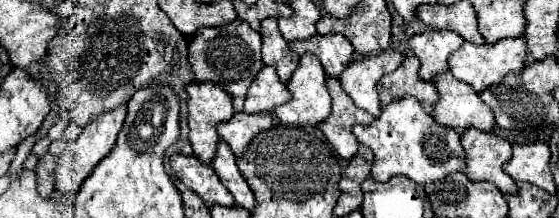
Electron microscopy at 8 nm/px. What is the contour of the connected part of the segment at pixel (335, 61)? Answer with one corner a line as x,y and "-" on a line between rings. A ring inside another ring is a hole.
340,33
316,35
310,37
308,41
290,41
288,47
298,55
304,55
308,51
314,53
320,59
328,77
340,77
340,73
352,61
354,55
352,45

